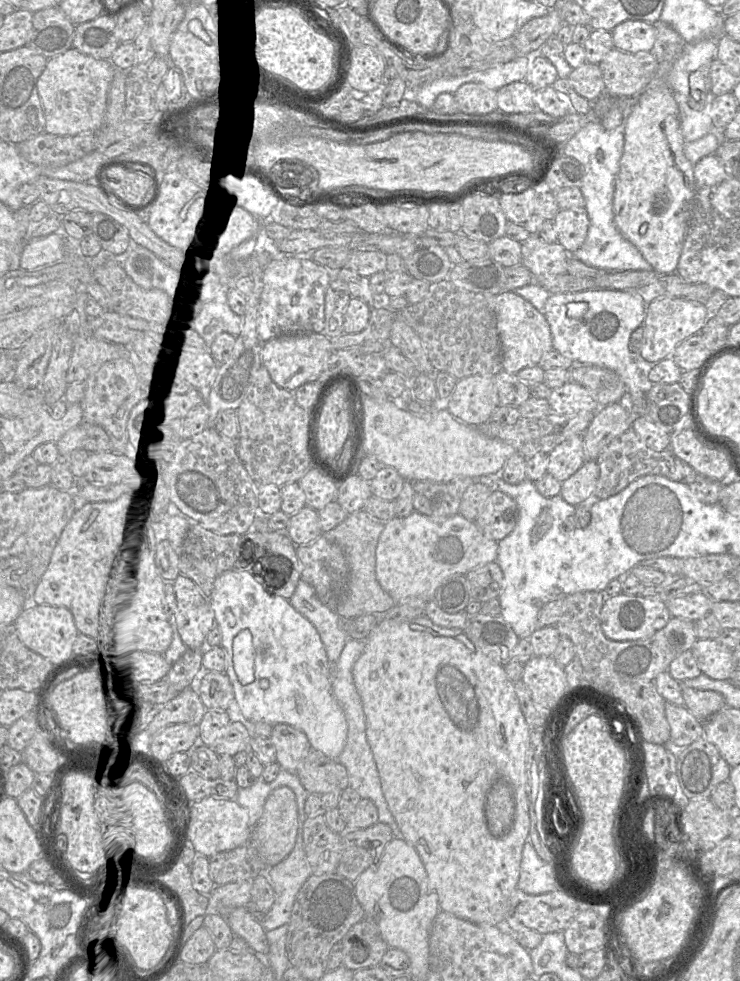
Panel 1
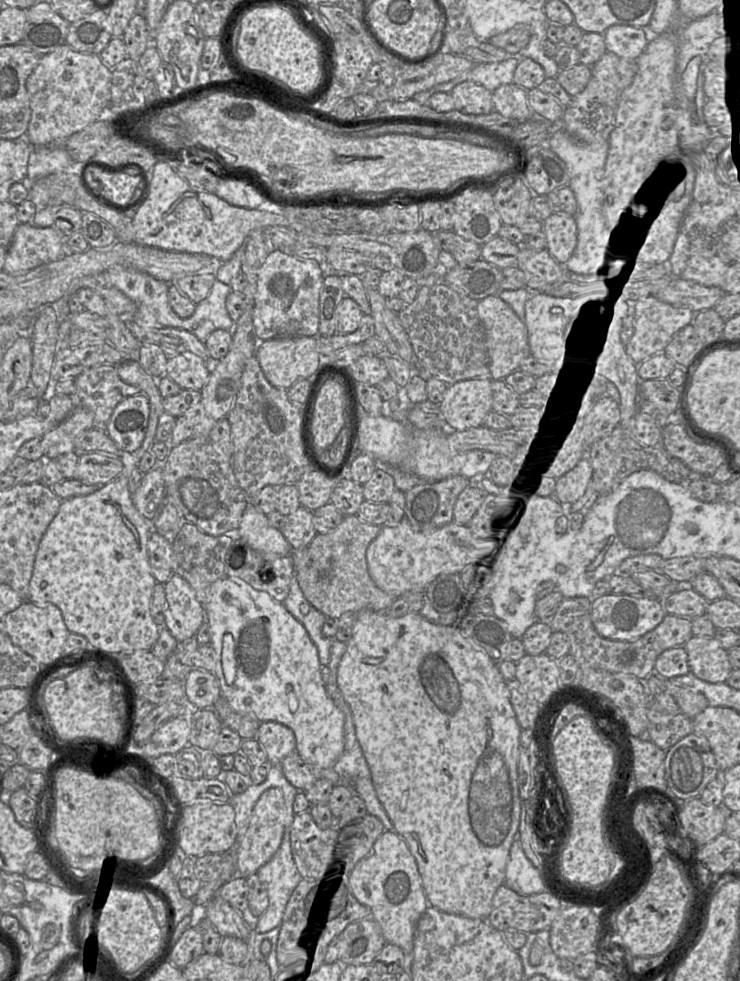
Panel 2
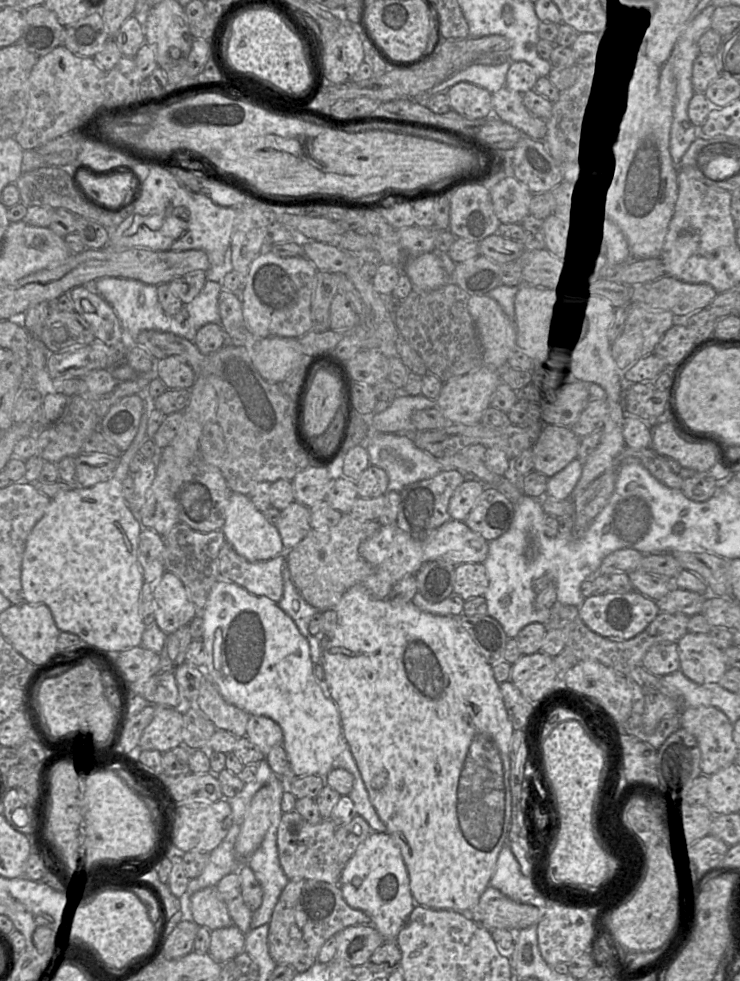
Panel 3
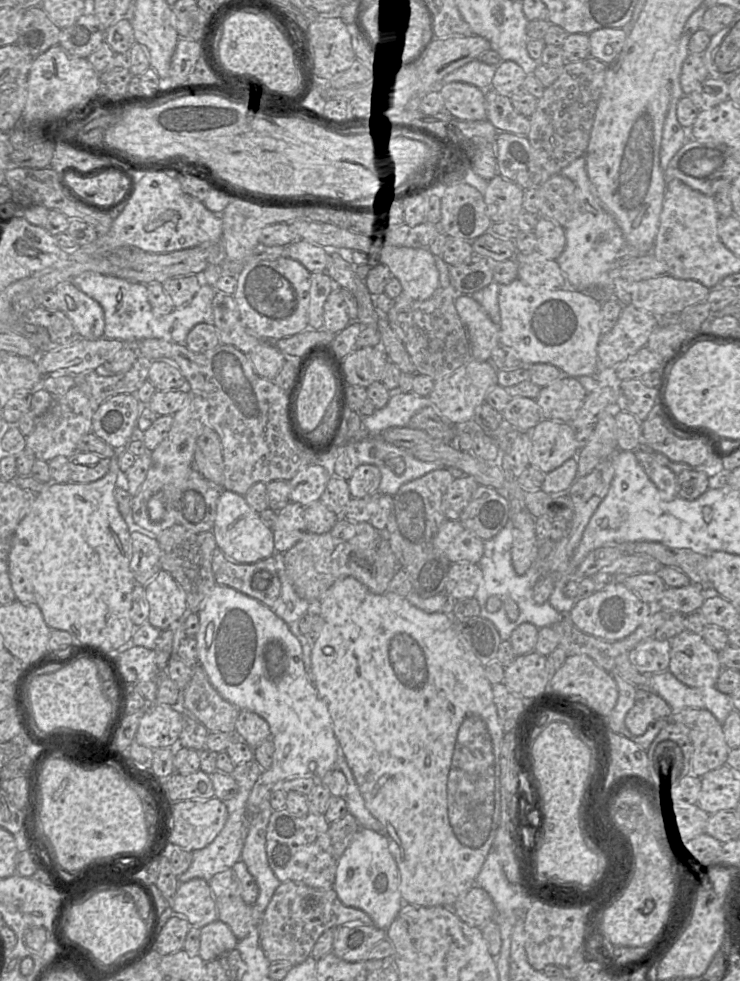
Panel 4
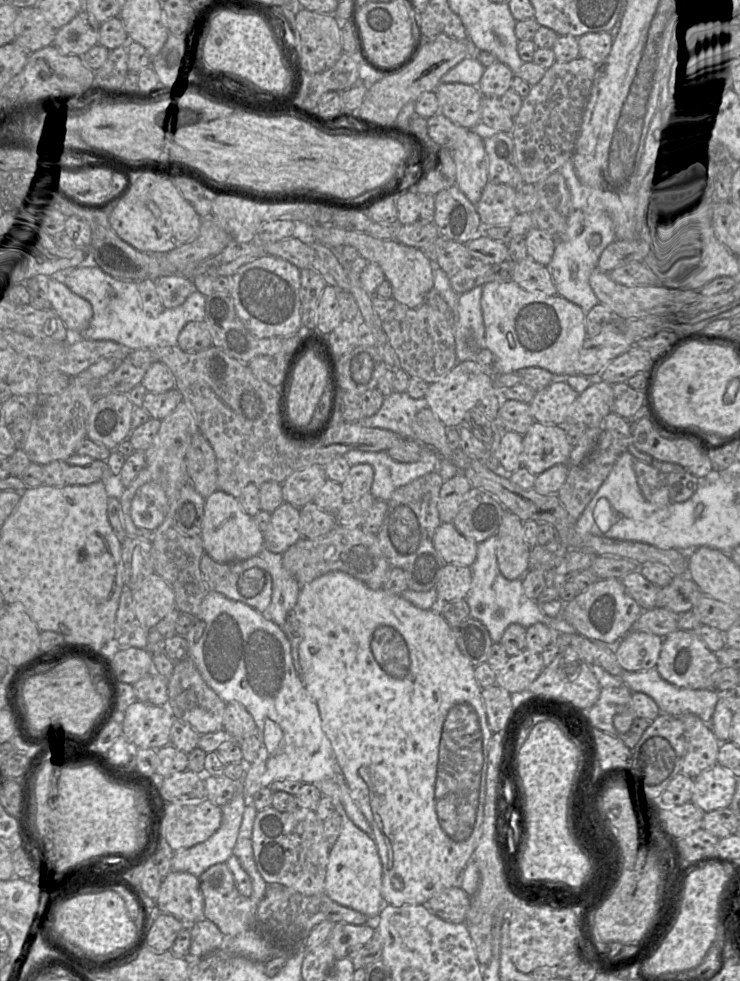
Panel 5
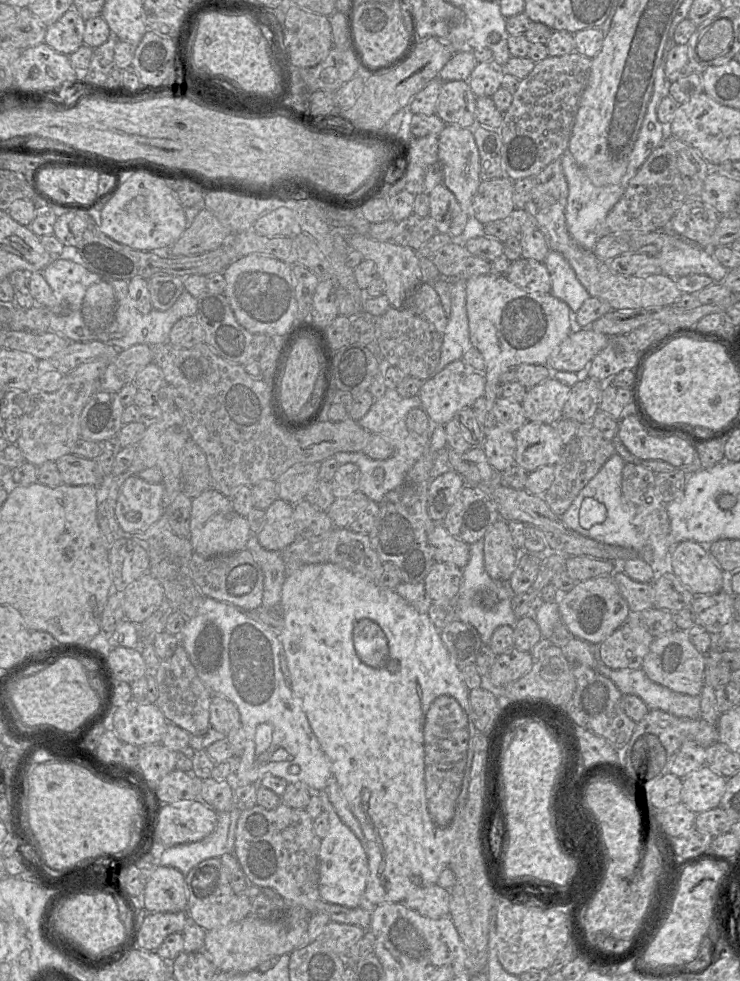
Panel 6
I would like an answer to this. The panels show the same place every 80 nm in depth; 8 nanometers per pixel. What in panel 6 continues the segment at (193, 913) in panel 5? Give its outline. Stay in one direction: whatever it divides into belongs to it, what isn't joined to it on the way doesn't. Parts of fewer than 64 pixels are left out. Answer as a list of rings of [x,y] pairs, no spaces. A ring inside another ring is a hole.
[[[168,866],[155,868],[144,888],[143,907],[148,913],[186,911],[185,875]]]

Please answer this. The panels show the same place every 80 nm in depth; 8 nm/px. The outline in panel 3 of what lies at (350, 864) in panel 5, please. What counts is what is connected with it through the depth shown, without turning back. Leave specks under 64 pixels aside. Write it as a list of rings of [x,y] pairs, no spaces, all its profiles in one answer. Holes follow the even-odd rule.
[[[373,832],[358,846],[342,869],[338,885],[346,903],[367,914],[371,925],[386,941],[395,942],[416,906],[409,883],[407,868],[393,837],[387,833]]]

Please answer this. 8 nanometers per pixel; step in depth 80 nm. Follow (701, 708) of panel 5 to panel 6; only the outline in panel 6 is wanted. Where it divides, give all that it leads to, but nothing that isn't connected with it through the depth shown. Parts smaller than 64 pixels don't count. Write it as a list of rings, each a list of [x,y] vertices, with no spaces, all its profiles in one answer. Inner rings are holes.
[[[594,663],[594,670],[609,678],[623,695],[639,697],[650,711],[665,711],[678,717],[699,717],[701,699],[674,692],[652,682],[640,669],[613,670]]]

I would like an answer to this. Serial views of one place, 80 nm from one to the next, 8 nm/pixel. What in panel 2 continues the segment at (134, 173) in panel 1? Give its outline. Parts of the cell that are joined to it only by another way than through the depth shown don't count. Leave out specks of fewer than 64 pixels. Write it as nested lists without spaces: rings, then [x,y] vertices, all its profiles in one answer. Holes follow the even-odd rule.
[[[97,168],[88,170],[85,177],[96,192],[123,206],[133,204],[145,186],[145,182],[136,176],[112,174]]]

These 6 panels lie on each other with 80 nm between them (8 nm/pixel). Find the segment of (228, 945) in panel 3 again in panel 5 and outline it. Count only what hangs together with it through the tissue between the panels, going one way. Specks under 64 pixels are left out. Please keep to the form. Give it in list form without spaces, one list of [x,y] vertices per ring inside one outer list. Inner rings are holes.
[[[202,919],[194,924],[185,924],[190,926],[191,945],[189,950],[189,957],[203,957],[215,950],[218,950],[225,940],[225,935],[219,928],[211,921]]]

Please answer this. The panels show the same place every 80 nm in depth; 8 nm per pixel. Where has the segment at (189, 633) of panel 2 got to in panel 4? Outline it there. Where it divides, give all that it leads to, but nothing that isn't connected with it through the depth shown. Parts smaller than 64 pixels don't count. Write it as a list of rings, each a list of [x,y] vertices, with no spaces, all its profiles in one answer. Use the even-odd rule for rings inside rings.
[[[163,570],[145,585],[145,595],[149,605],[148,623],[160,631],[185,618],[189,612],[184,591]]]

